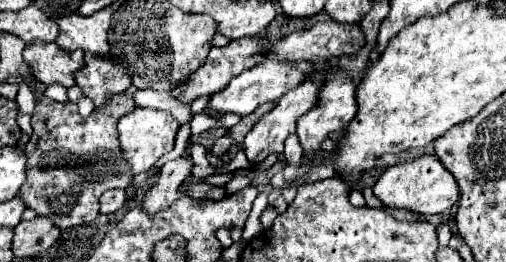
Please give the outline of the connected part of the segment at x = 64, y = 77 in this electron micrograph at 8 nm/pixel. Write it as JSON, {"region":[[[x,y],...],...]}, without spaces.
{"region":[[[29,44],[23,56],[31,68],[31,74],[45,86],[73,86],[73,74],[83,66],[83,52],[63,52],[63,48],[59,48],[57,44]]]}

